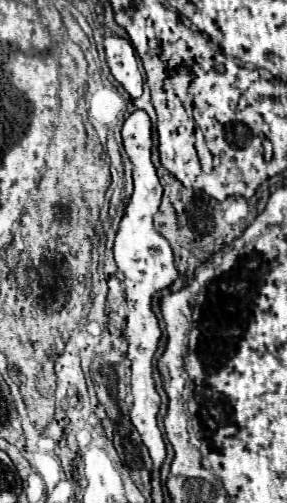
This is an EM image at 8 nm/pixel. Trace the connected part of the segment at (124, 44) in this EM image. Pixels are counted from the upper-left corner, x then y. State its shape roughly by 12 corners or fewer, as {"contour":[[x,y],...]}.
{"contour":[[105,37],[111,75],[132,98],[143,93],[135,49],[127,39]]}

